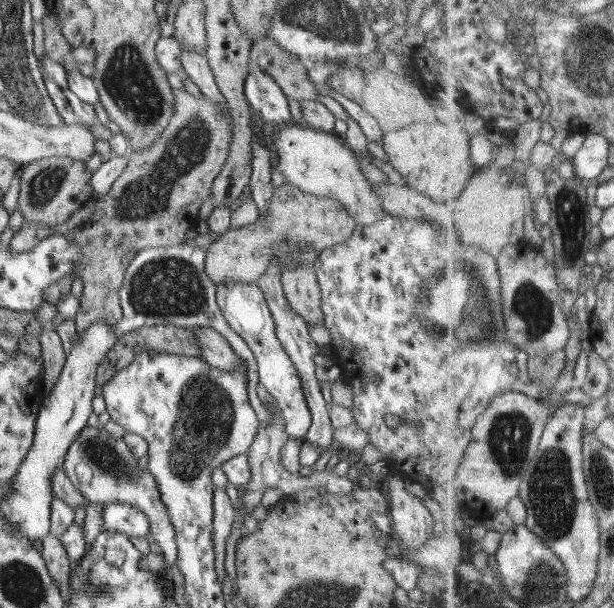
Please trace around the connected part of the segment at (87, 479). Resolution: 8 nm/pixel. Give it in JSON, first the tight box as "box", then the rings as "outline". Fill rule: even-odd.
{"box":[62,425,177,581],"outline":[[[87,425],[77,434],[77,437],[74,437],[71,445],[68,445],[62,468],[88,503],[124,502],[133,504],[147,516],[151,536],[153,540],[159,542],[159,548],[163,550],[165,559],[164,568],[155,575],[165,581],[167,569],[177,560],[175,533],[171,519],[167,515],[167,509],[161,501],[155,476],[145,467],[139,467],[139,458],[135,457],[125,440],[113,437],[104,426],[97,428]]]}

